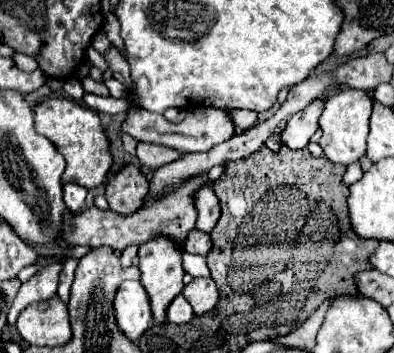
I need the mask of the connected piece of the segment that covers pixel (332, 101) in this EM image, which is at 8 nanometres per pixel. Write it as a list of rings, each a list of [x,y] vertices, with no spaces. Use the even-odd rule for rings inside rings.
[[[344,89],[326,99],[324,111],[320,115],[320,129],[324,131],[320,139],[320,147],[324,149],[324,157],[330,163],[348,167],[350,163],[356,163],[366,155],[370,113],[372,113],[372,101],[360,89]]]

